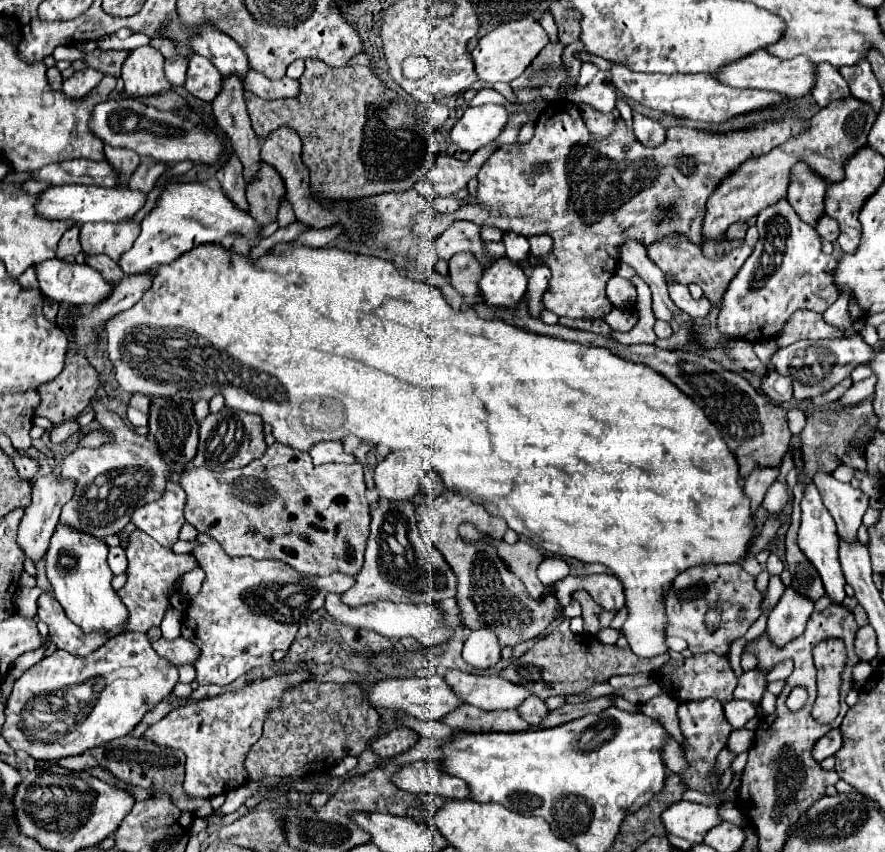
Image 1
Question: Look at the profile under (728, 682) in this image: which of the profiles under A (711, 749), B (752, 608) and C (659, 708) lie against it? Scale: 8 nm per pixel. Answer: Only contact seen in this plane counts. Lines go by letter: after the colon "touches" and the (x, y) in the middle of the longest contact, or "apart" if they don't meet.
A: touches (703, 699)
B: touches (711, 652)
C: touches (673, 698)

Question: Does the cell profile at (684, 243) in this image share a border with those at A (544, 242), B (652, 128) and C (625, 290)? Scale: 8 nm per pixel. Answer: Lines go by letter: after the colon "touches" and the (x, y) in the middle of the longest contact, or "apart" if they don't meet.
A: apart
B: apart
C: apart

